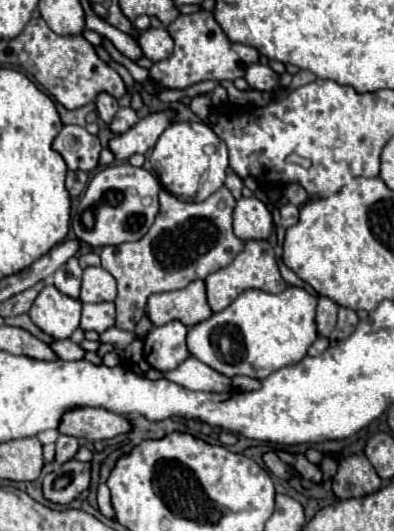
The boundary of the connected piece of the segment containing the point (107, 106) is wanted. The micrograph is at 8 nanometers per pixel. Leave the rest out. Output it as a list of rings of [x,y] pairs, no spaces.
[[[101,94],[101,96],[97,96],[97,112],[99,112],[99,116],[101,116],[101,120],[105,122],[105,124],[109,124],[111,120],[113,120],[113,116],[115,116],[115,112],[119,110],[119,106],[117,106],[117,100],[113,98],[113,96],[109,96],[109,94]]]

